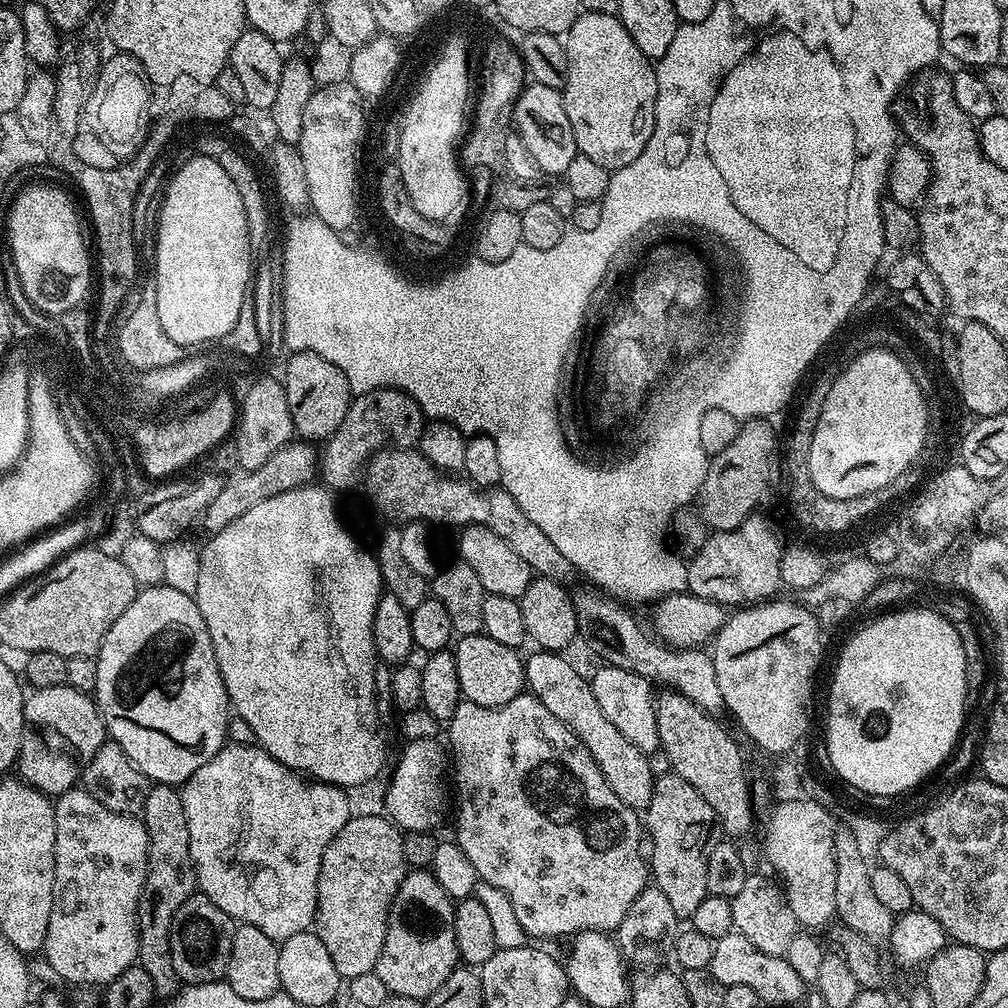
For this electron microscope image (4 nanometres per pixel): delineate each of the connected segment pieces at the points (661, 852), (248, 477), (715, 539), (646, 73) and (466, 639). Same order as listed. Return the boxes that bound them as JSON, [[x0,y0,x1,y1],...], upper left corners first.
[[642,771,718,918],[198,442,318,534],[687,514,786,606],[562,11,658,173],[454,634,525,708]]

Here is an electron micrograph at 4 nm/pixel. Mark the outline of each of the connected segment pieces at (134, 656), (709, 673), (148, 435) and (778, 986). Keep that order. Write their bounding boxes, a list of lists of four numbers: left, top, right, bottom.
[[94,583,230,785],[573,591,725,714],[137,396,238,477],[708,930,806,1005]]

